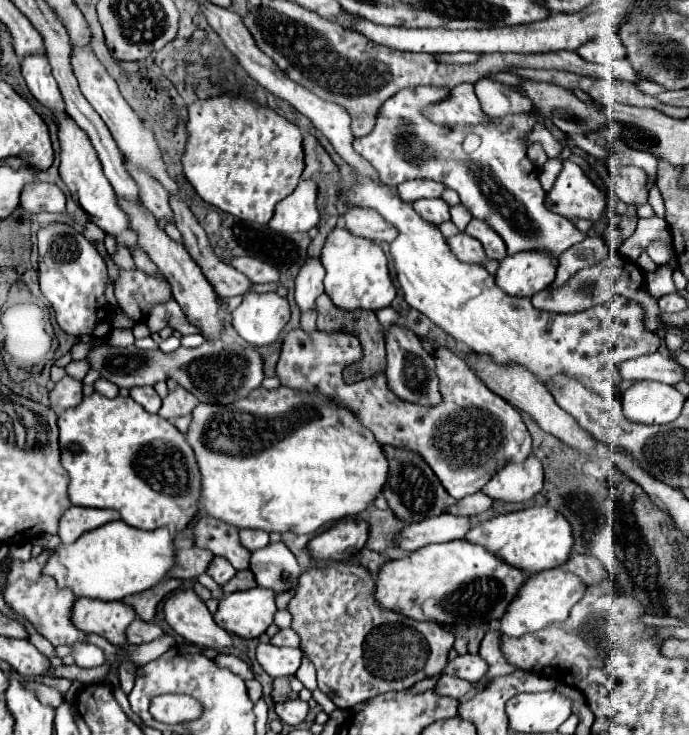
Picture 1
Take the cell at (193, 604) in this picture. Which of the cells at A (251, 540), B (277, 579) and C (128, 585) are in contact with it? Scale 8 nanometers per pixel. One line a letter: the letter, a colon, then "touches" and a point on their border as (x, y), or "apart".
A: apart
B: apart
C: apart

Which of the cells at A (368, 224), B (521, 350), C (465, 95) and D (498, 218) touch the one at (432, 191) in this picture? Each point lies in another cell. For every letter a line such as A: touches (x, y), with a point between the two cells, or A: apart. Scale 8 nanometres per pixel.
A: apart
B: touches (404, 200)
C: apart
D: touches (424, 178)

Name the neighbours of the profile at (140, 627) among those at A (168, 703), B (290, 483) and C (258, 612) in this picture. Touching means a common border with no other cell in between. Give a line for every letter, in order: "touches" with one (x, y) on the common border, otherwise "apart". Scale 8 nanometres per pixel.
A: apart
B: apart
C: apart

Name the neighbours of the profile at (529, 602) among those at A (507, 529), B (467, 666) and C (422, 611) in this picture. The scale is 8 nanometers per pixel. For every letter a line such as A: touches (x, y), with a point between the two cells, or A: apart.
A: touches (544, 570)
B: apart
C: touches (513, 600)

